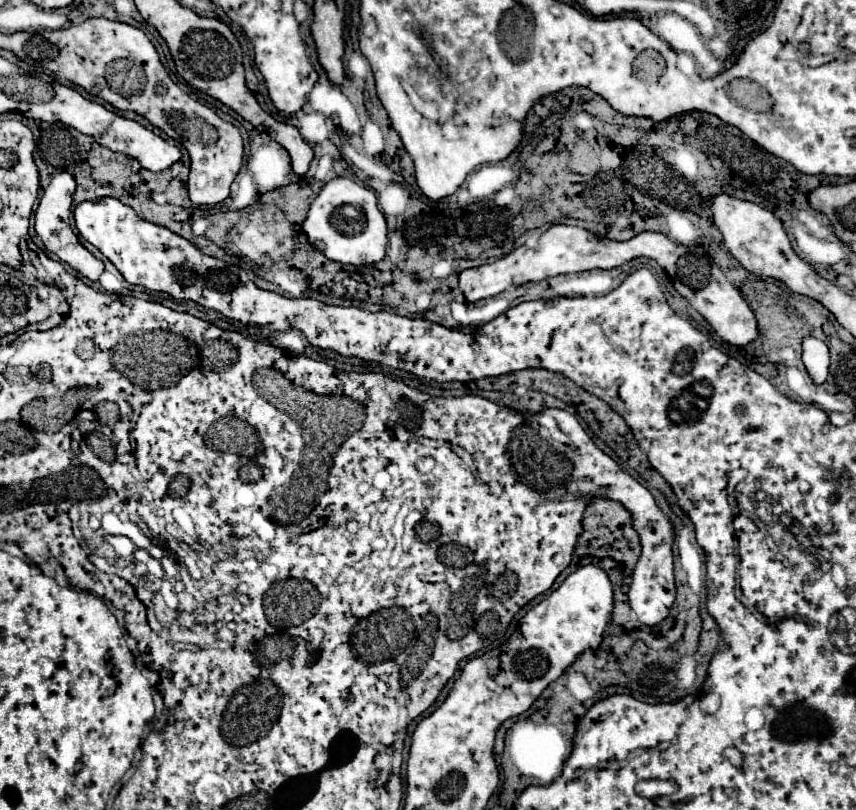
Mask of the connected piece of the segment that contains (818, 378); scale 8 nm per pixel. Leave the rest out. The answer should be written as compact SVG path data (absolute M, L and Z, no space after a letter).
M804 338L802 340L802 362L812 378L814 384L822 384L828 376L828 366L830 366L830 354L828 346L818 340L818 338Z

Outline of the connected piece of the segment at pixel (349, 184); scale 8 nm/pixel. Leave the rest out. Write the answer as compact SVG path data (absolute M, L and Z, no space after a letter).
M334 178L316 196L310 206L308 218L302 224L302 232L308 236L310 244L318 248L326 258L340 264L376 264L386 256L388 228L386 218L378 210L376 194L352 178Z

